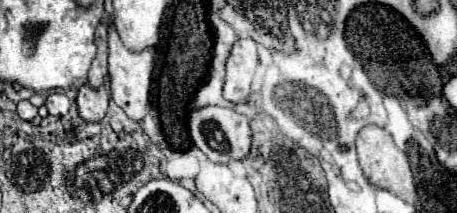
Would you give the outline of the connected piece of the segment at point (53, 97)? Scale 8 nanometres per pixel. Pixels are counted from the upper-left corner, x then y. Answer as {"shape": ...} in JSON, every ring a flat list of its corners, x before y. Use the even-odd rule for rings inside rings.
{"shape":[[50,93,48,99,46,99,46,107,48,107,48,113,50,115,66,115,68,109,70,109,70,99,64,95,64,93]]}

